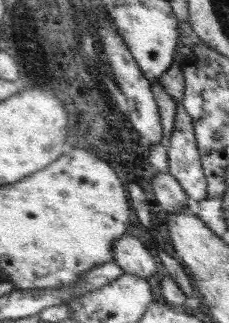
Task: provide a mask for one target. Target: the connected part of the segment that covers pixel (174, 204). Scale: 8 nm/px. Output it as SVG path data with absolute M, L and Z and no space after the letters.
M157 171L153 175L153 179L149 181L149 185L151 185L151 191L155 195L155 205L159 205L165 213L187 205L185 203L187 195L181 191L181 187L177 185L173 175L169 175L165 171Z

